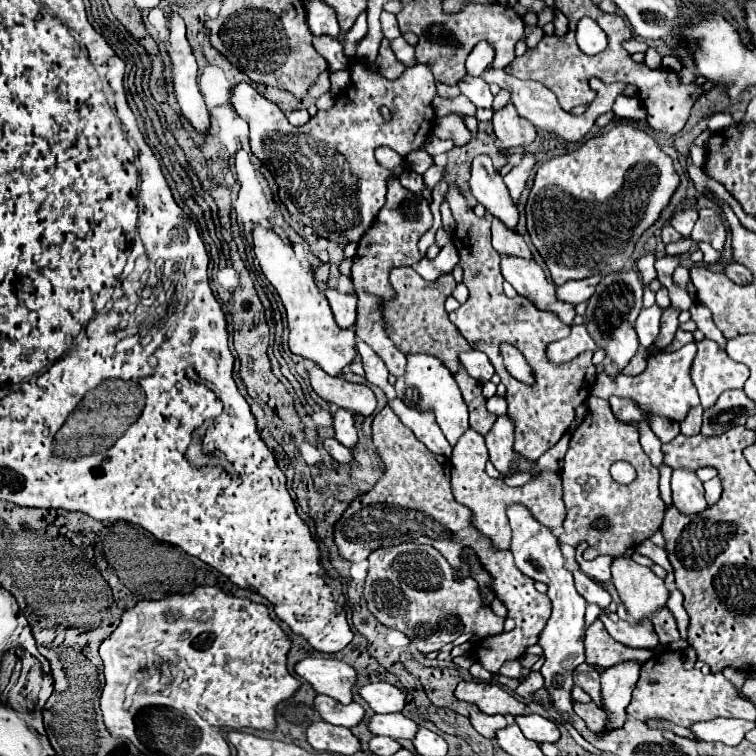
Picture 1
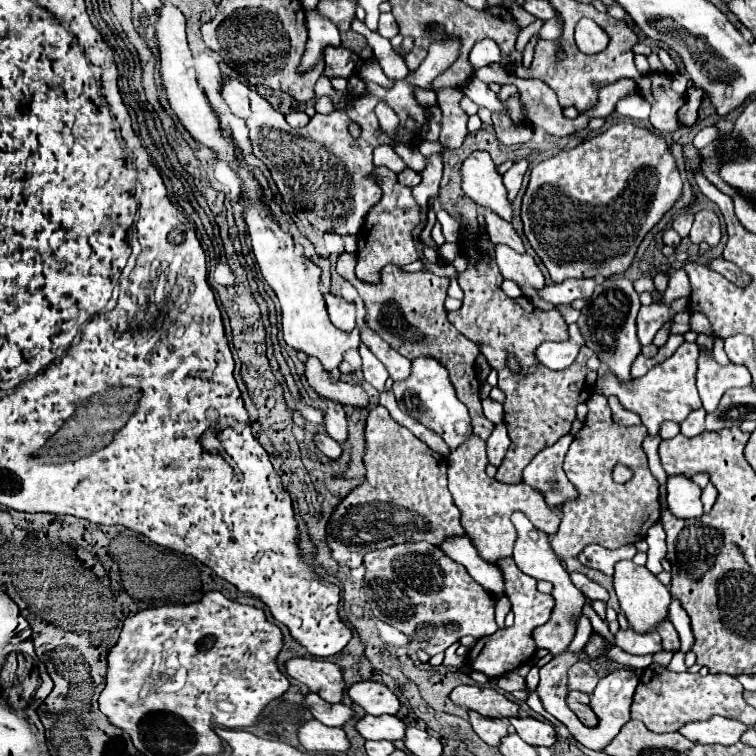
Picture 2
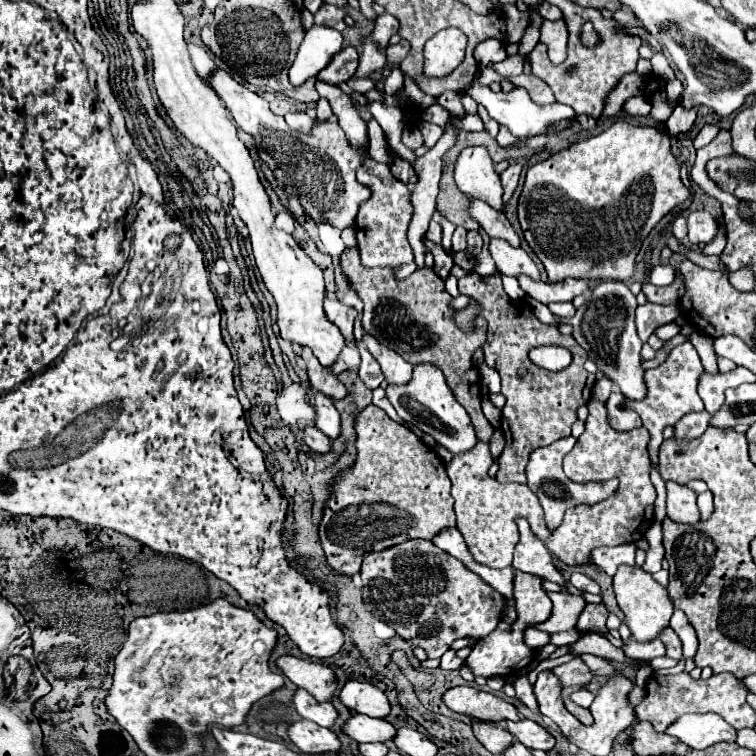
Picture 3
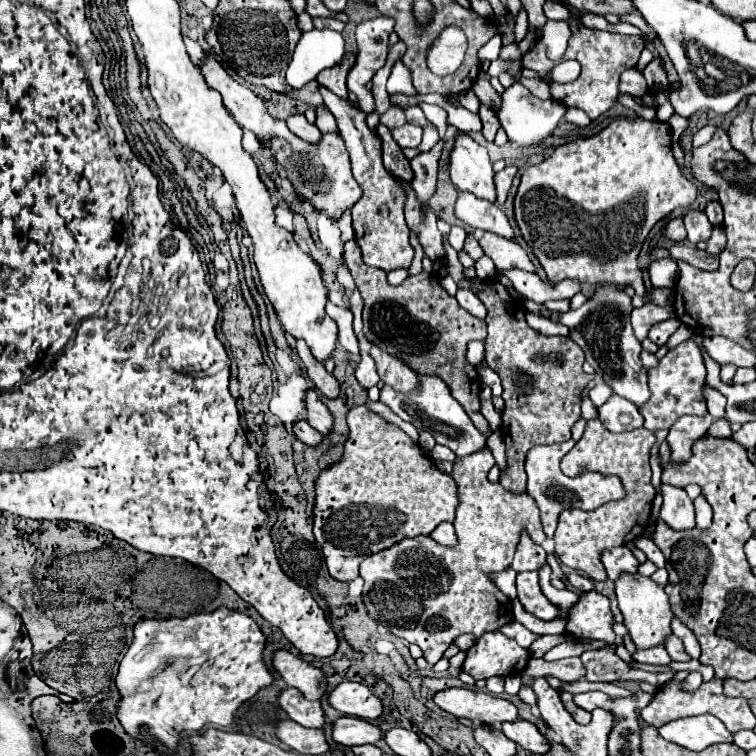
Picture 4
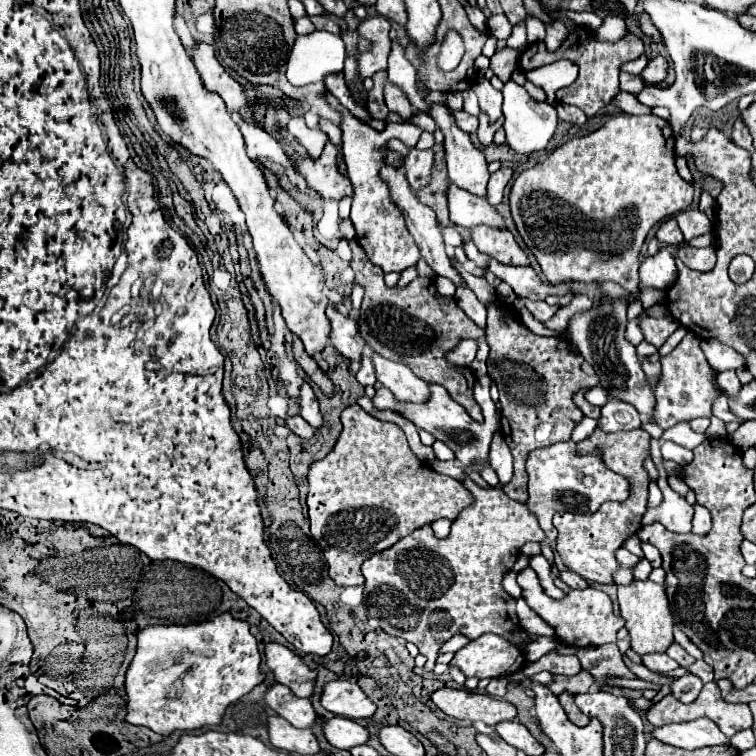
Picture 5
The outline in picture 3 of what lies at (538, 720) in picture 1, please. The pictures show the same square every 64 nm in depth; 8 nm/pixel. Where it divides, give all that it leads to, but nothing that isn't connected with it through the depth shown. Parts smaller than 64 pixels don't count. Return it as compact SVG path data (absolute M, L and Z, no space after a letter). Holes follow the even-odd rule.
M508 720L506 722L508 730L512 730L512 736L516 740L520 740L524 746L536 750L552 750L554 748L554 736L548 734L548 730L544 726L540 726L538 722L534 720L518 720L518 722L512 722Z

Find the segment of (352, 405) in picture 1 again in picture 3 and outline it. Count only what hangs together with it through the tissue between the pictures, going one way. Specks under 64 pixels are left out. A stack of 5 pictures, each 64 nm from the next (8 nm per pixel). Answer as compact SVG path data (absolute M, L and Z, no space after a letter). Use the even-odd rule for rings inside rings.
M304 348L302 352L302 358L306 362L306 370L308 370L308 380L310 380L310 386L322 394L326 394L328 398L332 400L342 400L348 396L348 390L346 386L324 366L320 366L318 358L308 350Z

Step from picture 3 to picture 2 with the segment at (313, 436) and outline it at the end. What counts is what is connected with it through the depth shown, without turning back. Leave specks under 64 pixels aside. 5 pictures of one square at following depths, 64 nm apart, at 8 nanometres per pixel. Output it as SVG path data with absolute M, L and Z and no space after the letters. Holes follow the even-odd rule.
M316 434L316 436L314 436L314 442L316 442L318 450L320 450L326 458L338 460L338 458L342 456L342 446L340 446L336 440L332 440L330 436L326 436L326 434Z

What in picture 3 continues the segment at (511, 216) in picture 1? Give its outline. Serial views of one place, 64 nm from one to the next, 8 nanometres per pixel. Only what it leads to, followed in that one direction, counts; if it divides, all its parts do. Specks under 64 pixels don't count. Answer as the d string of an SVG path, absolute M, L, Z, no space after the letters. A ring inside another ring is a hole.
M472 146L462 150L456 162L456 184L458 188L474 200L482 200L496 208L498 212L504 212L502 202L502 184L500 176L494 172L494 162L488 156L488 150L482 146Z

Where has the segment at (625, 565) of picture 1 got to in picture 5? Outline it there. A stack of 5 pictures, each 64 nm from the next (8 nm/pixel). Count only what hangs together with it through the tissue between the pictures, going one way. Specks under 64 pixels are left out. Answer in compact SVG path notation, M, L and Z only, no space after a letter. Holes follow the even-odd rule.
M632 580L628 586L618 586L618 604L620 604L622 618L626 620L626 628L630 632L632 650L638 654L666 652L666 648L674 642L672 638L674 616L670 614L670 604L664 586L652 580L644 580L644 582Z

